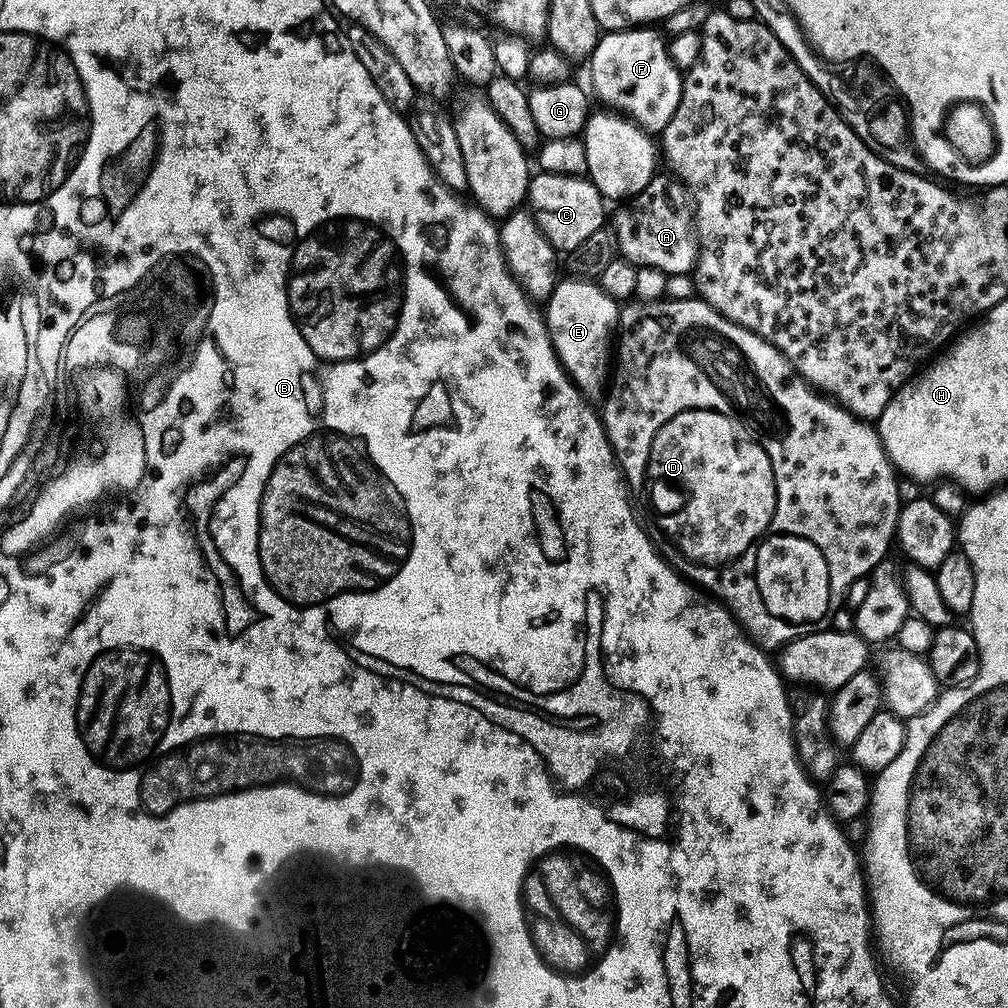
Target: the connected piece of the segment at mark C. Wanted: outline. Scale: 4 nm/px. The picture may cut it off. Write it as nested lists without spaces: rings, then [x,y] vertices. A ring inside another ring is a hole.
[[[543,170],[537,173],[537,176],[535,173],[529,179],[526,197],[534,211],[536,221],[555,249],[561,253],[574,250],[576,252],[590,234],[605,227],[605,196],[584,176],[569,176],[563,172]]]

